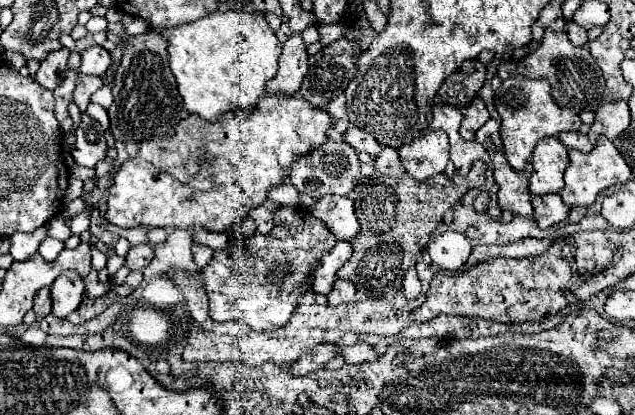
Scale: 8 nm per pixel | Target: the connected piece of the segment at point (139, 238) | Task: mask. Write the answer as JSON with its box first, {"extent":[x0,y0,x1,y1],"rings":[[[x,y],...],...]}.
{"extent":[105,224,147,246],"rings":[[[105,224],[105,228],[111,234],[117,234],[119,238],[127,238],[131,246],[137,246],[137,244],[145,244],[147,242],[147,230],[145,228],[129,228],[129,230],[123,230],[123,228],[115,228],[113,224]]]}

